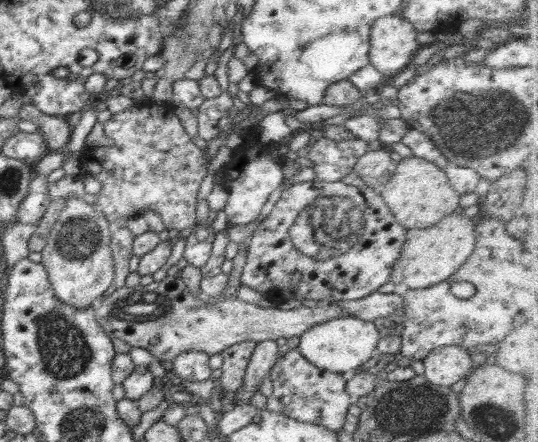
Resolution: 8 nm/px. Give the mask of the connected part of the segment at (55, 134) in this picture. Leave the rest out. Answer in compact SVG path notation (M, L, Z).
M25 109L25 120L35 123L42 134L44 147L50 151L61 151L65 148L72 134L72 126L59 116L43 112L35 115L31 109Z

